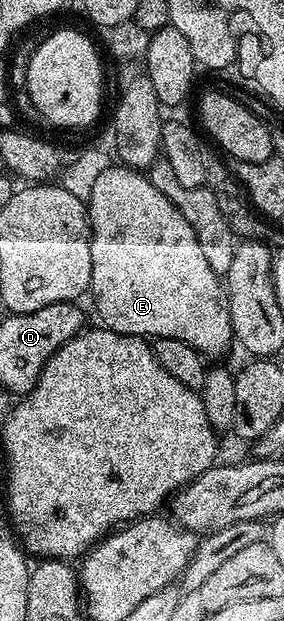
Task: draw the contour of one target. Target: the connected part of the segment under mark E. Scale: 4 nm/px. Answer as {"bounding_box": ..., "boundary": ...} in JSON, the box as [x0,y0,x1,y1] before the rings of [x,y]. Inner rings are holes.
{"bounding_box":[86,163,234,359],"boundary":[[[119,163],[109,164],[108,169],[98,175],[86,204],[88,225],[92,229],[90,297],[96,300],[96,313],[104,320],[101,321],[103,328],[145,339],[182,339],[182,343],[190,343],[190,347],[208,359],[234,345],[225,286],[202,256],[194,227],[186,223],[182,211],[152,185],[141,170]]]}

